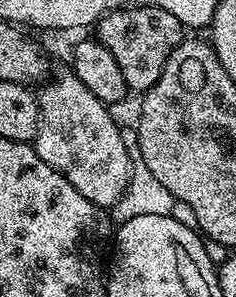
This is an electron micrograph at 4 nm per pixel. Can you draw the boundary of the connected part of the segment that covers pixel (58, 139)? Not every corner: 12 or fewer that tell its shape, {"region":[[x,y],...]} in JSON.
{"region":[[74,72],[38,91],[35,154],[94,206],[133,161],[123,130]]}

